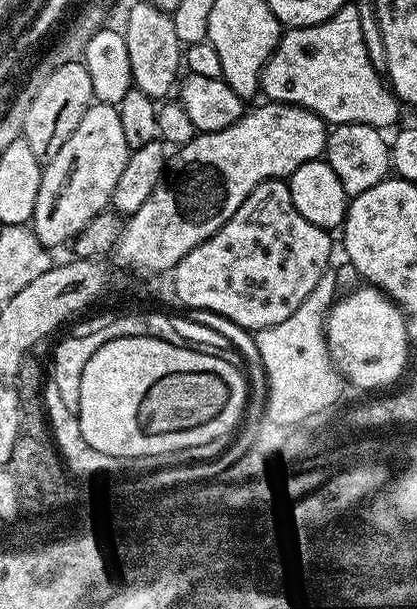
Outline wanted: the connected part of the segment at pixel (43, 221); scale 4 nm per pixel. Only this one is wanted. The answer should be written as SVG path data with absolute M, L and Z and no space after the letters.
M91 103L84 117L80 117L80 125L72 129L72 137L64 141L56 157L45 160L42 169L32 226L45 247L54 249L57 243L69 244L92 217L103 214L111 206L116 181L120 181L120 173L124 173L124 165L128 165L131 150L120 125L117 106Z

